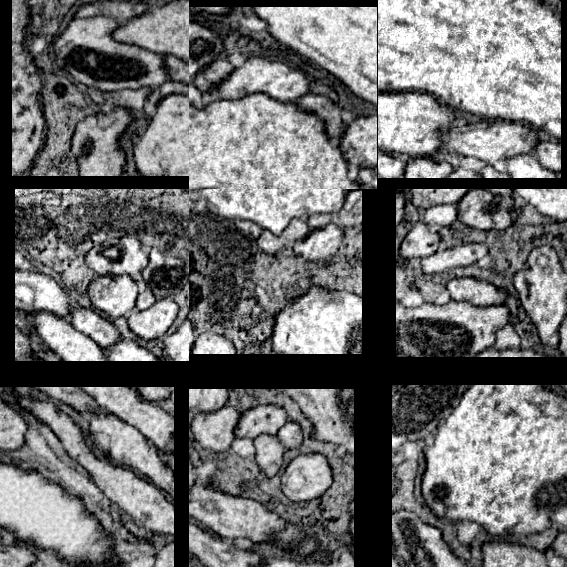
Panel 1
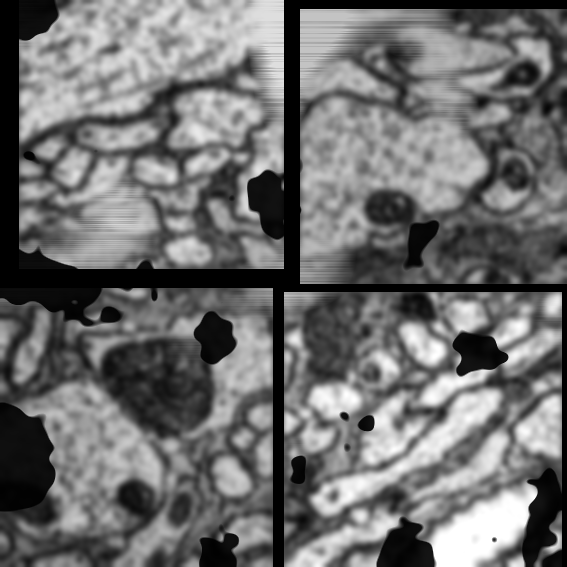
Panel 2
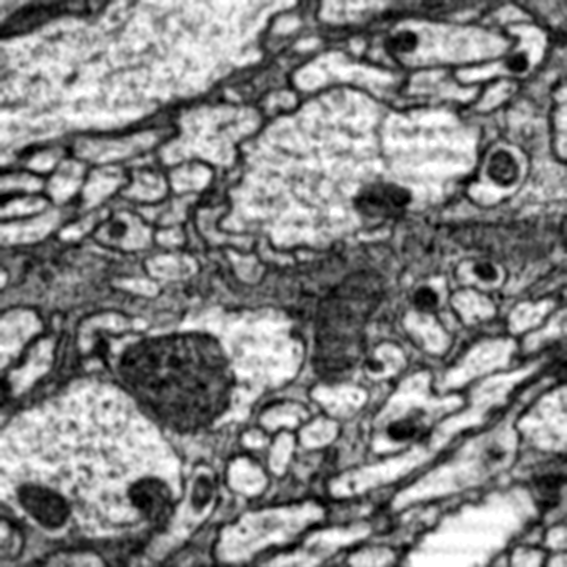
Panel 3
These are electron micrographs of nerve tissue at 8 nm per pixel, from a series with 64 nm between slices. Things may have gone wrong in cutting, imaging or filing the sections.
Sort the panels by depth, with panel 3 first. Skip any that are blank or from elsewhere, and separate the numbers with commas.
3, 2, 1

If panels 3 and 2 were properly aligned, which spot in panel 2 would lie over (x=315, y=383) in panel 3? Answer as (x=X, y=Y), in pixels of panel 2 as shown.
(x=309, y=391)

